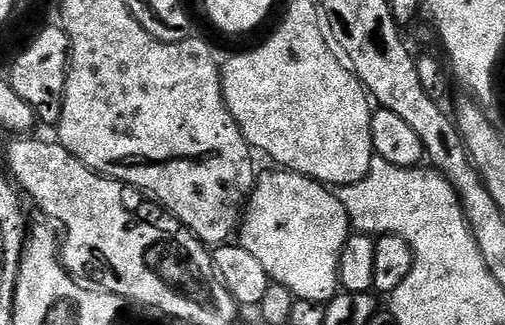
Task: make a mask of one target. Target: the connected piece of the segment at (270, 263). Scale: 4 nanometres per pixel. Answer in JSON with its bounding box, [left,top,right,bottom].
[239,168,350,304]

